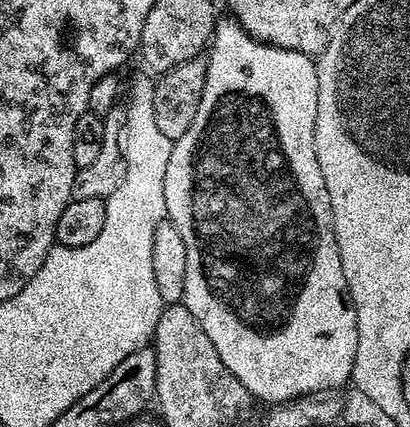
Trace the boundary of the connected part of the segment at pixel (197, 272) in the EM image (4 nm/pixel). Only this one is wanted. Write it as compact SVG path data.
M235 21L217 22L215 26L215 34L211 38L210 52L207 56L209 72L219 79L248 79L248 87L240 87L240 91L236 91L236 95L232 95L232 91L228 91L228 95L224 95L224 103L220 103L220 111L216 111L216 123L212 123L212 131L208 131L208 147L204 147L204 159L200 159L200 163L172 163L166 164L166 216L167 222L174 224L178 229L178 233L182 233L182 241L186 241L186 289L184 290L184 298L182 300L185 307L190 309L190 313L194 313L194 317L202 325L202 329L206 333L206 337L210 337L210 341L214 345L214 349L218 349L218 357L222 357L222 365L226 365L226 369L230 369L230 373L234 373L234 377L238 377L238 381L242 381L242 385L246 385L249 396L265 399L265 404L275 405L278 403L288 403L291 399L301 399L303 395L316 395L320 391L336 391L340 389L343 383L347 384L352 377L354 369L354 357L358 353L358 325L356 324L356 306L352 304L352 298L348 292L346 285L346 273L342 273L342 257L338 253L338 241L336 234L332 228L332 206L330 205L330 197L326 193L326 181L322 177L322 169L318 165L318 157L314 149L314 125L316 124L316 114L318 113L318 73L316 65L311 55L303 55L297 51L290 49L282 49L281 47L272 47L268 43L259 43L257 39L252 39L245 31L242 30L240 24Z

